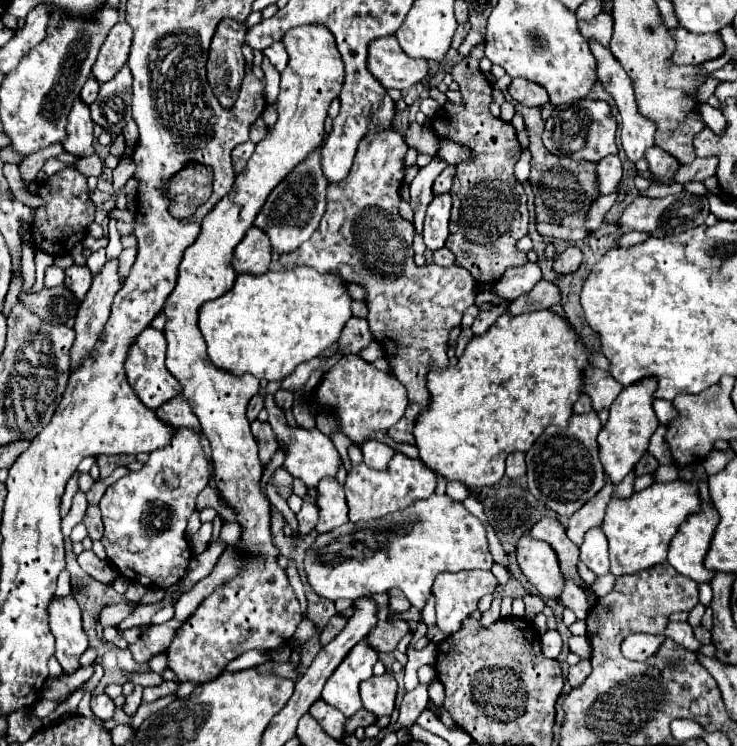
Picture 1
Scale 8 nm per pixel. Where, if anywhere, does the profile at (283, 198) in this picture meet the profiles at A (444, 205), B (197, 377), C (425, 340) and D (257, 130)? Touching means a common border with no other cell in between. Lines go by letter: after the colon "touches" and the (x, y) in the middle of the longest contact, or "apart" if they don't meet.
A: apart
B: touches (280, 182)
C: touches (317, 227)
D: apart

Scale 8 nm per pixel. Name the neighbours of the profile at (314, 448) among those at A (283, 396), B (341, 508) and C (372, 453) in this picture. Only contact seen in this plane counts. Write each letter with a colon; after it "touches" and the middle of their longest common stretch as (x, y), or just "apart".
A: touches (277, 404)
B: touches (324, 478)
C: apart

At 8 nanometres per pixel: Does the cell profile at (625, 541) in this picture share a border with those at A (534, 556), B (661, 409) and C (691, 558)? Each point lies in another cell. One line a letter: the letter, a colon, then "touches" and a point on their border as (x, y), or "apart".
A: apart
B: apart
C: touches (679, 527)

